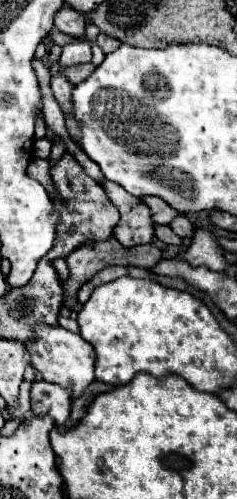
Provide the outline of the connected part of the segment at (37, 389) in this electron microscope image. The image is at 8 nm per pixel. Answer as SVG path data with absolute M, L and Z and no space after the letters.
M34 381L32 387L32 413L50 415L56 425L64 425L70 417L72 391L46 381Z

